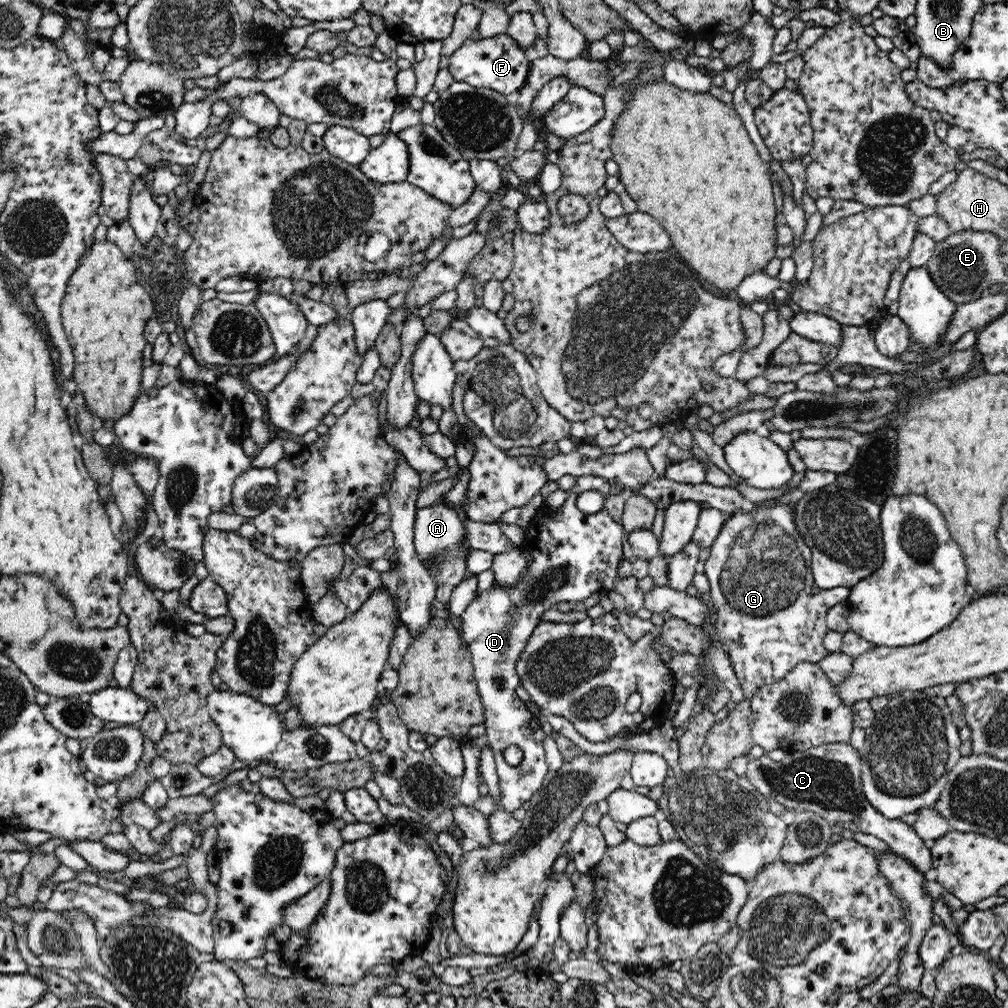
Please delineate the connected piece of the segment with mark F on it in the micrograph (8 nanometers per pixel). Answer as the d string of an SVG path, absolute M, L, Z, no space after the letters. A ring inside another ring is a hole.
M507 34L480 40L468 38L450 55L449 70L457 82L466 82L474 88L490 88L502 95L512 94L522 88L531 68L524 51Z

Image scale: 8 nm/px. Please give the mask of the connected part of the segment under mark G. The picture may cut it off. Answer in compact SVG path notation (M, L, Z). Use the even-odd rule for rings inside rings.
M776 505L768 509L756 509L755 511L748 509L728 516L728 520L721 528L720 534L716 537L712 548L710 548L710 552L712 554L710 554L710 558L706 560L706 571L704 574L706 574L710 584L710 601L714 604L716 613L716 626L714 627L714 631L732 665L732 669L734 669L734 673L736 673L738 681L742 685L746 699L752 699L754 694L761 687L780 681L785 676L784 674L786 674L788 670L792 670L798 662L819 663L829 653L829 650L823 643L824 636L829 632L825 619L828 610L832 608L832 606L848 599L850 590L844 587L832 589L820 589L816 587L811 568L812 551L806 543L800 539L800 534L798 534L798 529L796 529L794 519L792 519L792 506Z

